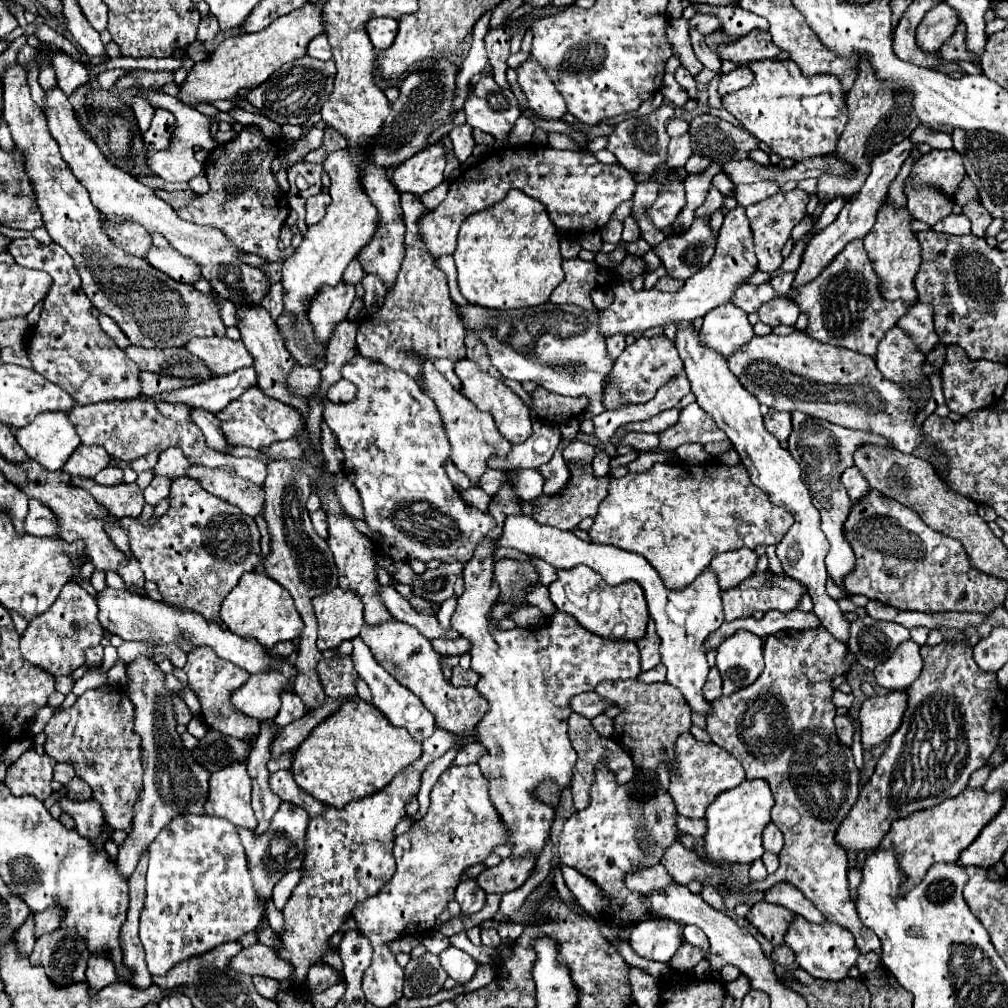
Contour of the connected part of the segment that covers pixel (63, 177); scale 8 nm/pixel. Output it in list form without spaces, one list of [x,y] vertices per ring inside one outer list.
[[[15,62],[3,72],[3,118],[9,124],[15,146],[25,154],[27,174],[37,194],[37,204],[45,220],[45,230],[73,258],[81,276],[81,288],[91,304],[111,316],[131,344],[145,348],[175,348],[195,336],[223,336],[225,324],[219,318],[213,296],[199,292],[191,284],[175,282],[147,260],[115,248],[103,232],[103,216],[91,204],[89,192],[73,176],[61,158],[59,146],[47,130],[43,110],[33,102],[25,68]]]

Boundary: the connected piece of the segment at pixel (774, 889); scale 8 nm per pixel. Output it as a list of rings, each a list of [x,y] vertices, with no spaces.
[[[777,882],[775,886],[771,886],[769,890],[763,892],[765,896],[765,902],[771,902],[771,904],[779,904],[795,914],[801,914],[805,916],[809,922],[825,922],[823,914],[803,896],[803,892],[799,892],[799,888],[795,888],[793,884],[787,884],[787,882]]]

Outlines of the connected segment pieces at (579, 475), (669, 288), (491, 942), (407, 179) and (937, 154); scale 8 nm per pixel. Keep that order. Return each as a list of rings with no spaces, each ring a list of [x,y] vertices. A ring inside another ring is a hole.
[[[569,464],[571,470],[571,480],[567,484],[567,488],[563,488],[561,494],[557,496],[539,496],[535,500],[535,512],[533,518],[539,524],[547,524],[547,526],[555,526],[559,530],[573,530],[583,518],[587,516],[595,516],[597,514],[597,506],[599,502],[607,496],[607,484],[609,484],[609,476],[605,478],[595,478],[591,466],[587,468],[579,468]]]
[[[669,276],[659,278],[659,282],[655,284],[655,288],[657,290],[663,290],[663,292],[679,292],[681,286],[683,286],[681,280],[675,280],[675,278],[669,278]]]
[[[481,928],[481,944],[483,944],[483,946],[497,948],[497,946],[501,944],[497,930],[495,930],[495,928]]]
[[[433,144],[393,170],[393,186],[397,192],[409,192],[421,196],[443,182],[445,168],[445,150],[439,144]]]
[[[931,150],[913,164],[909,180],[915,180],[915,184],[935,184],[953,200],[963,176],[965,168],[957,150]]]

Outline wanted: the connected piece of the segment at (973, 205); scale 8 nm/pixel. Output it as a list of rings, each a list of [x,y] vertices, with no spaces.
[[[971,200],[963,206],[963,212],[969,216],[969,220],[972,223],[972,233],[977,237],[985,237],[985,232],[989,222],[991,222],[991,216],[985,212],[983,204],[979,200]]]

